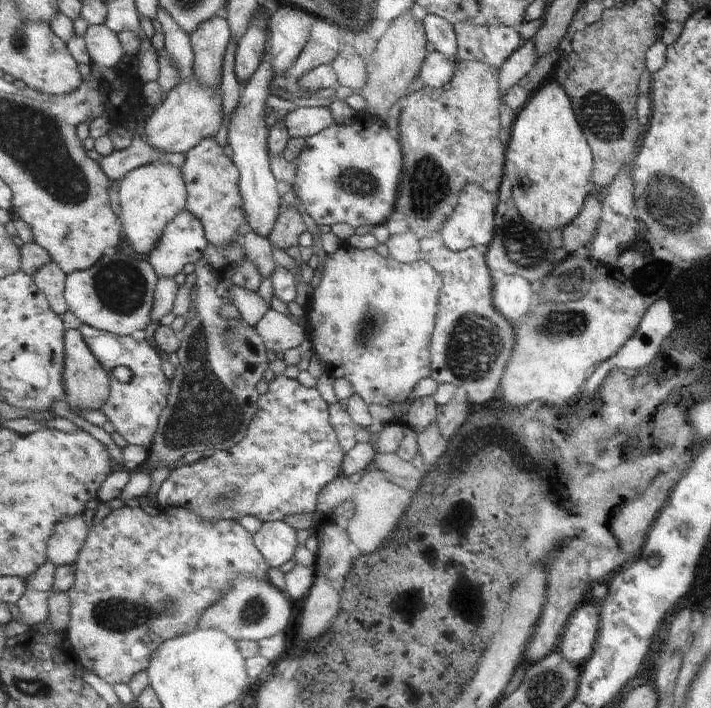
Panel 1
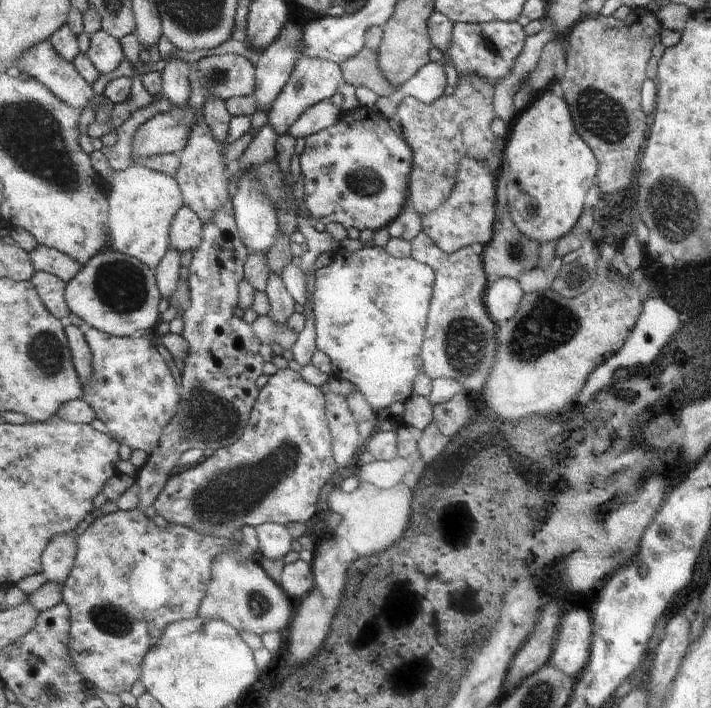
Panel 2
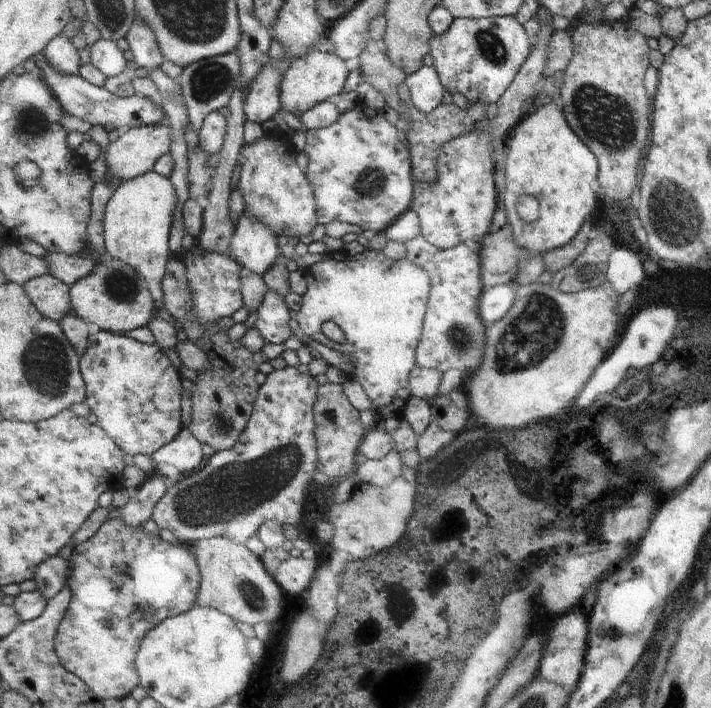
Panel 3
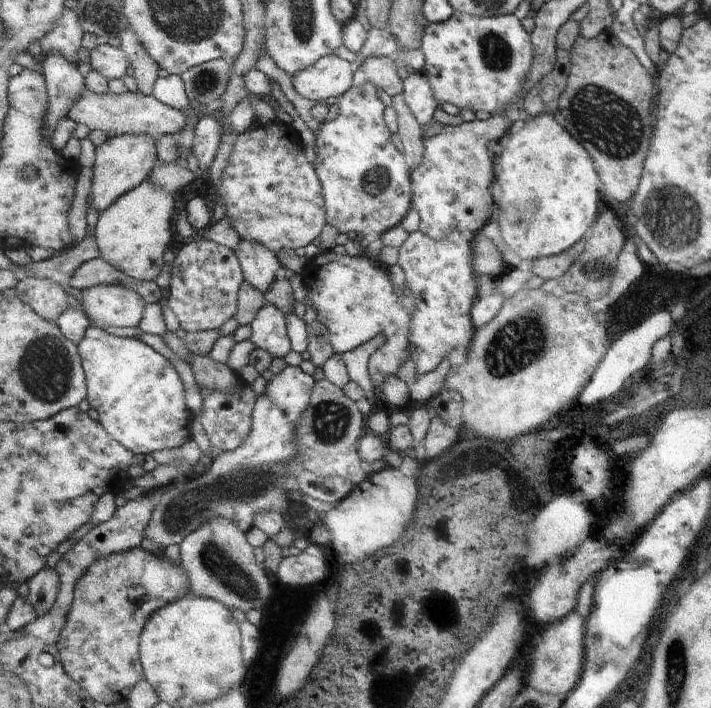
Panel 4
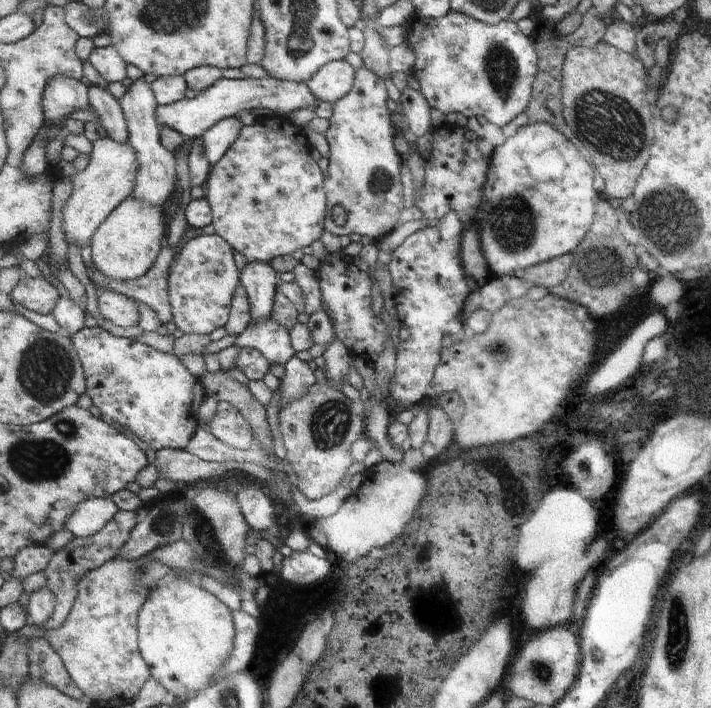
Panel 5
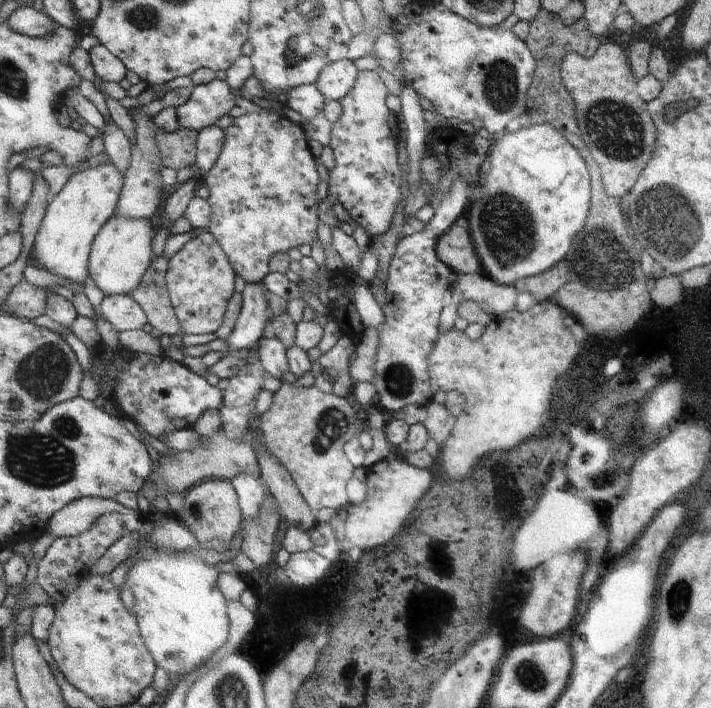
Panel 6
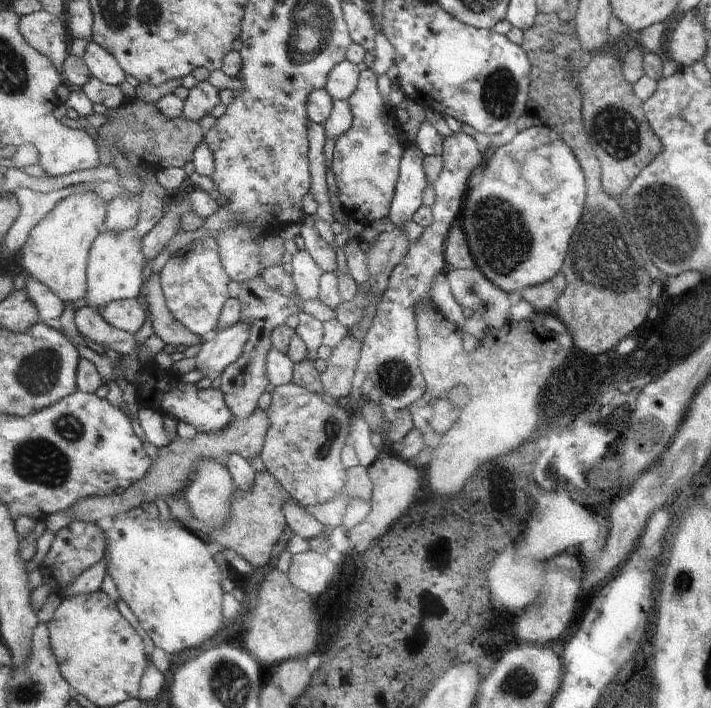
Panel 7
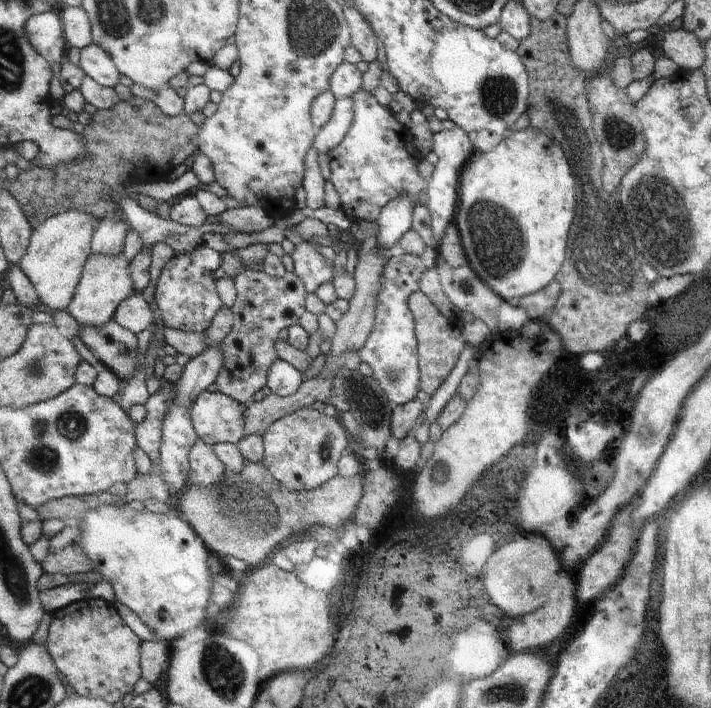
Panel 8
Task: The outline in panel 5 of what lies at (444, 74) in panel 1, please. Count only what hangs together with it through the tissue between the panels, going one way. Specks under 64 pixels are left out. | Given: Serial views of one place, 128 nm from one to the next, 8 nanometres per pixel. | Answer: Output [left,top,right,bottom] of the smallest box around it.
[400,87,431,138]

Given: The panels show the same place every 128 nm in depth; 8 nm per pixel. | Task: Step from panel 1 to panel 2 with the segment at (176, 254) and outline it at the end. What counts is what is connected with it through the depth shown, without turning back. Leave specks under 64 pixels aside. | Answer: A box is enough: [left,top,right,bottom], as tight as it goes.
[169,205,203,252]

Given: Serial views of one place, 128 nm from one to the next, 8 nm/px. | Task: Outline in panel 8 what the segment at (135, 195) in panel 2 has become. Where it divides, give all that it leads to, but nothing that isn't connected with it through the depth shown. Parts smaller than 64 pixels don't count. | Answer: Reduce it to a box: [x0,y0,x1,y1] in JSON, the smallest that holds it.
[67,252,136,328]

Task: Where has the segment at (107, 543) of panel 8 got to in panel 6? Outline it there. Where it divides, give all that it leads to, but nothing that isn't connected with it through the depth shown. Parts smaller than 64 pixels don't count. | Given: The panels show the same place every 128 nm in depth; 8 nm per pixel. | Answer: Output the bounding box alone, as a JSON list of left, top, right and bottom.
[111,515,245,678]

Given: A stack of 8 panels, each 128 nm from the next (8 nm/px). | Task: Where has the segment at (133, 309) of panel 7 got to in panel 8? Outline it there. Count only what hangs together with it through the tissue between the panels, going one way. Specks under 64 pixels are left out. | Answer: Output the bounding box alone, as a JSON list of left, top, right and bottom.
[114,292,155,332]

